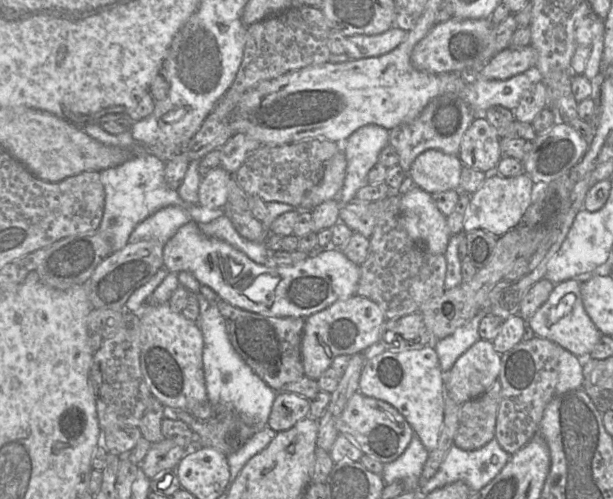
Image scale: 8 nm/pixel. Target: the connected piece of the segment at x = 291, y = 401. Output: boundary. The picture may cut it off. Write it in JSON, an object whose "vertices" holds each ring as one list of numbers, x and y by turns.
{"vertices":[[288,391,277,392,268,419,268,427,275,432,286,431,309,416,310,400]]}

